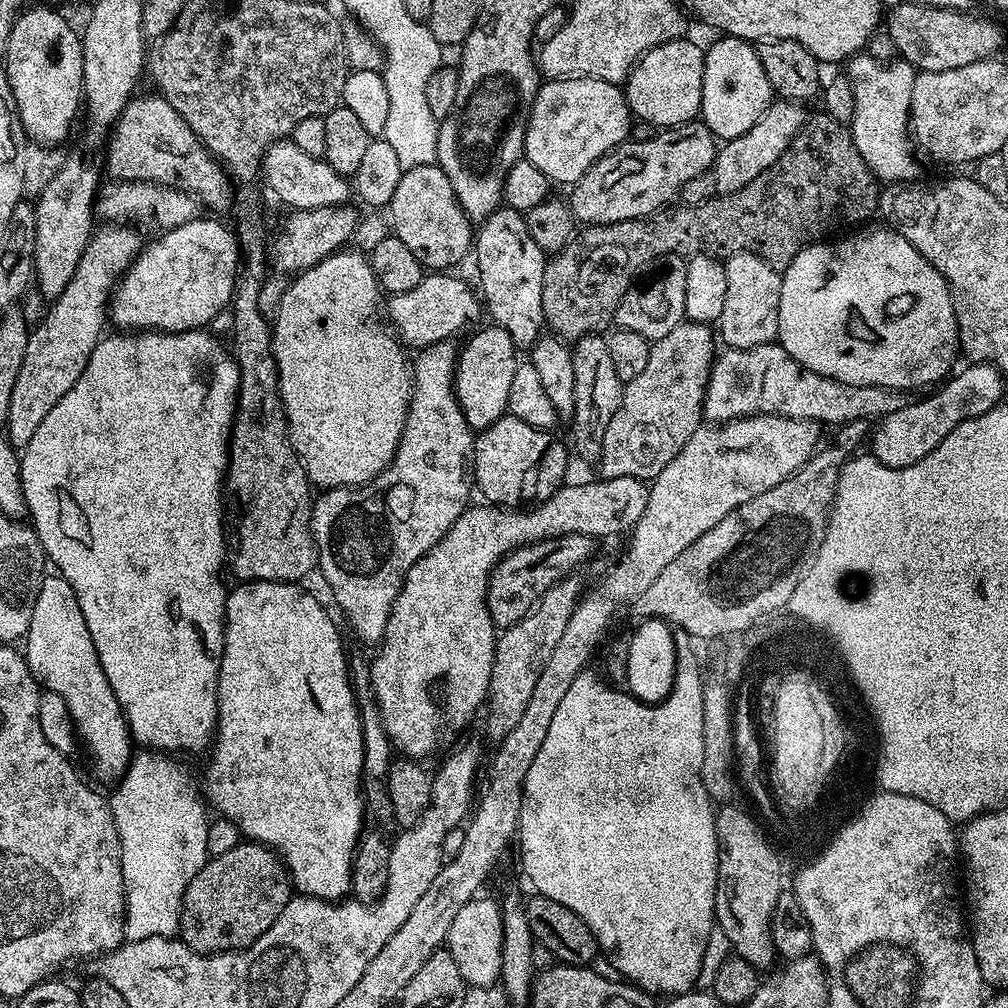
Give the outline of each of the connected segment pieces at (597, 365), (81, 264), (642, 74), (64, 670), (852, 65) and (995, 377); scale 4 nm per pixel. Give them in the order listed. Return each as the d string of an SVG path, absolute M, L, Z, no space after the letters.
M603 335L583 336L571 345L574 358L574 410L570 427L572 427L572 444L576 452L584 460L599 461L602 450L602 438L606 438L606 426L610 426L610 418L614 418L614 410L622 402L624 384L614 371L614 361L610 358L608 341Z
M104 226L101 232L99 229L93 235L78 258L74 278L70 278L62 294L51 301L52 309L43 313L44 324L37 328L35 325L34 330L29 331L22 370L18 370L14 394L10 394L6 425L6 439L16 450L26 447L30 438L34 438L34 430L42 426L42 418L54 410L58 398L62 398L66 390L70 390L70 386L82 378L82 370L86 370L90 354L94 354L96 345L102 339L104 320L106 324L110 316L112 293L116 291L120 277L139 256L142 247L138 233L124 231L128 230L113 230Z
M692 38L671 40L651 48L638 63L626 81L628 111L636 120L655 124L657 129L674 128L700 116L702 102L702 74L705 49L699 48Z
M59 574L45 575L38 590L38 598L34 602L34 614L30 614L28 635L23 644L24 659L27 660L28 668L41 689L58 694L58 698L66 702L72 727L76 729L76 735L82 741L83 747L85 744L92 755L93 774L100 780L119 781L134 755L132 733L128 730L128 720L118 698L114 698L114 690L110 690L110 682L106 682L106 674L98 662L98 650L94 650L94 638L90 638L90 630L86 630L86 618L82 618L82 606L78 606L78 598L66 578Z
M857 54L847 61L846 75L854 86L854 114L850 121L854 146L858 146L858 154L870 166L872 175L880 182L912 182L917 179L920 172L920 164L912 153L914 140L910 135L910 121L912 119L912 107L910 106L910 94L914 94L914 78L917 69L896 58L891 62L876 60L867 54Z
M969 363L967 367L945 379L935 390L921 395L924 396L921 400L913 399L902 410L883 417L870 436L871 455L891 468L914 466L926 458L926 454L934 451L938 442L942 442L942 438L946 438L954 426L970 418L978 418L997 407L1005 399L1005 377L993 364Z

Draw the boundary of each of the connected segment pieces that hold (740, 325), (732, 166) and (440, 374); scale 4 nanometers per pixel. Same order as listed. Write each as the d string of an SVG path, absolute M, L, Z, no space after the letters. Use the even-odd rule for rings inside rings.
M739 252L723 261L726 270L726 302L722 302L722 314L718 321L718 336L729 348L754 348L771 344L778 337L778 306L782 298L781 273L774 271L758 254Z
M773 99L762 118L758 118L758 122L754 122L746 134L738 134L738 138L725 140L719 145L716 161L710 171L714 174L716 191L721 197L727 198L733 192L742 190L742 186L754 182L762 170L770 170L770 166L782 158L786 146L790 146L792 139L802 130L806 119L804 108L803 103L794 100Z
M452 342L431 344L417 355L420 356L417 360L415 357L414 367L412 369L412 400L408 403L408 417L404 423L404 433L400 439L396 457L392 459L387 470L380 476L377 476L371 484L366 484L358 488L329 488L321 491L319 493L320 496L317 495L315 497L312 506L312 533L316 539L318 572L324 575L324 580L328 583L328 588L332 591L332 596L336 599L337 606L344 611L345 618L348 619L349 624L356 630L357 636L365 640L366 643L372 644L372 646L379 645L386 634L386 626L392 614L392 607L404 586L404 579L410 574L410 568L446 535L450 530L450 526L454 526L456 519L464 513L465 508L469 507L470 500L468 500L468 495L474 492L474 484L470 479L470 461L474 455L474 432L473 429L469 428L466 418L460 409L460 404L456 401L456 361L458 359L458 348L457 345L454 345L455 343ZM351 508L356 511L353 516L348 513Z

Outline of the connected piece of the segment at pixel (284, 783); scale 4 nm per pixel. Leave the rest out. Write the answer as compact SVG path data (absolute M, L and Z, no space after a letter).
M249 580L235 586L237 588L227 593L224 602L224 653L220 659L220 673L216 683L216 734L210 748L212 757L209 758L208 769L204 772L202 792L207 803L211 807L213 804L223 819L238 826L241 837L263 844L283 859L288 875L292 878L292 887L299 895L339 902L349 895L352 886L352 859L356 853L356 845L360 843L366 828L364 789L361 787L364 747L360 709L356 707L356 693L352 691L350 660L349 657L344 657L344 644L340 641L340 632L336 629L331 614L320 605L318 597L311 596L306 589L300 588L304 586L287 580Z

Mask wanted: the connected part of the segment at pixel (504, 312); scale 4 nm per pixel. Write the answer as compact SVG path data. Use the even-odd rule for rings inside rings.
M501 206L479 221L474 232L476 272L480 275L482 304L492 317L491 323L502 326L510 334L517 349L528 350L545 331L542 310L542 282L546 254L530 238L524 221L525 213Z

